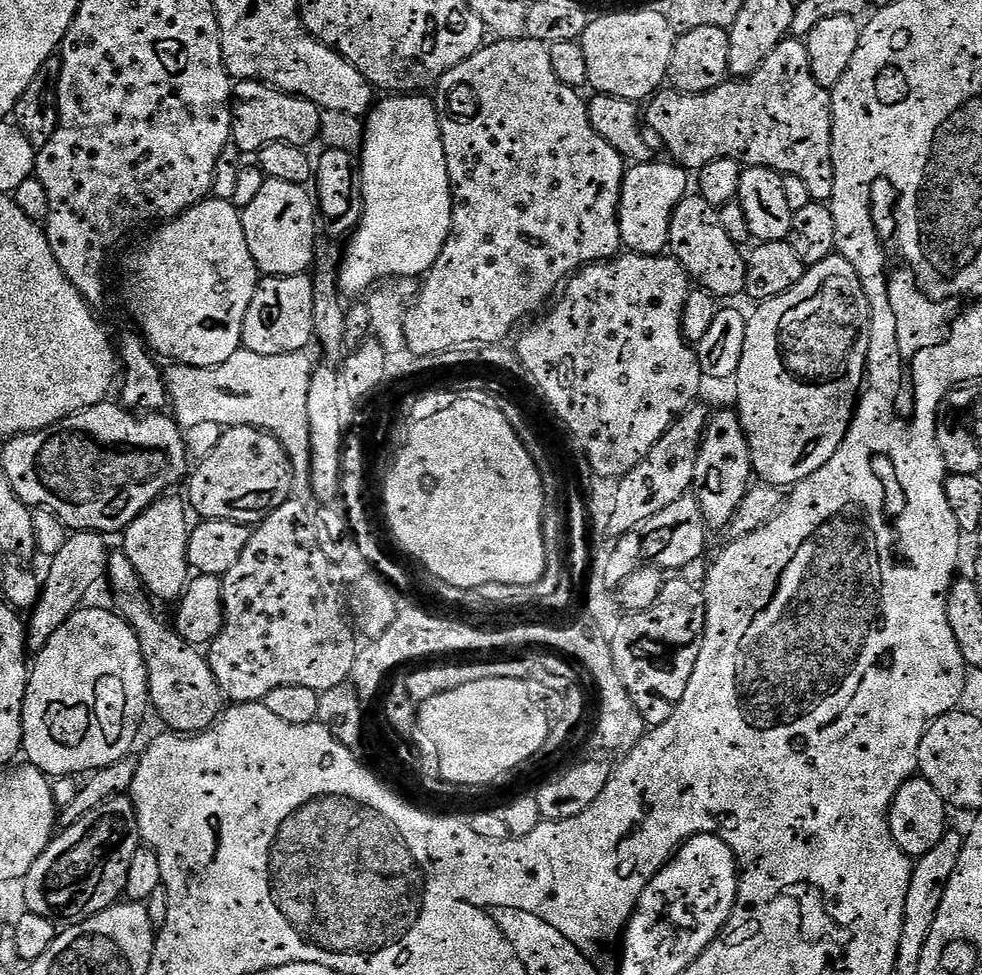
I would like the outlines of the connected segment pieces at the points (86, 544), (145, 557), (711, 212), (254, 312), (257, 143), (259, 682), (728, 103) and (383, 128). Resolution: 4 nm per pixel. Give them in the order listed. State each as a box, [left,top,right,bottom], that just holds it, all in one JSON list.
[[26,531,110,653],[122,494,190,601],[668,194,748,298],[240,275,315,355],[232,80,321,154],[206,498,358,704],[646,38,834,202],[339,94,452,297]]

